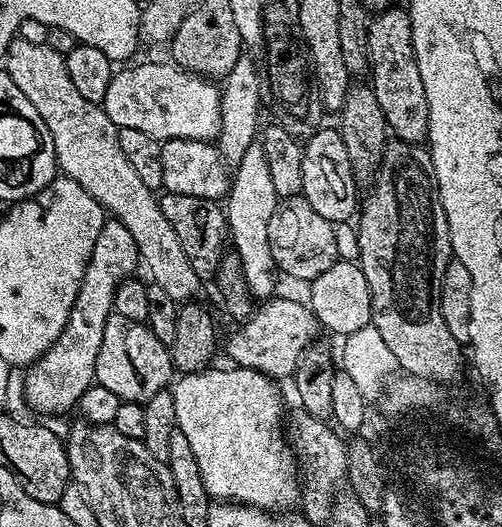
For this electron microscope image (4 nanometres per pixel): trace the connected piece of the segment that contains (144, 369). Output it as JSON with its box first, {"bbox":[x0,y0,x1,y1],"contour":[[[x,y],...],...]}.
{"bbox":[94,313,176,406],"contour":[[[110,313],[108,322],[104,322],[100,354],[96,354],[94,379],[98,386],[112,390],[122,402],[145,406],[153,396],[167,391],[175,376],[176,369],[170,361],[170,349],[164,342],[160,342],[160,338],[156,338],[156,334],[152,334],[149,324],[132,322],[132,318]]]}

